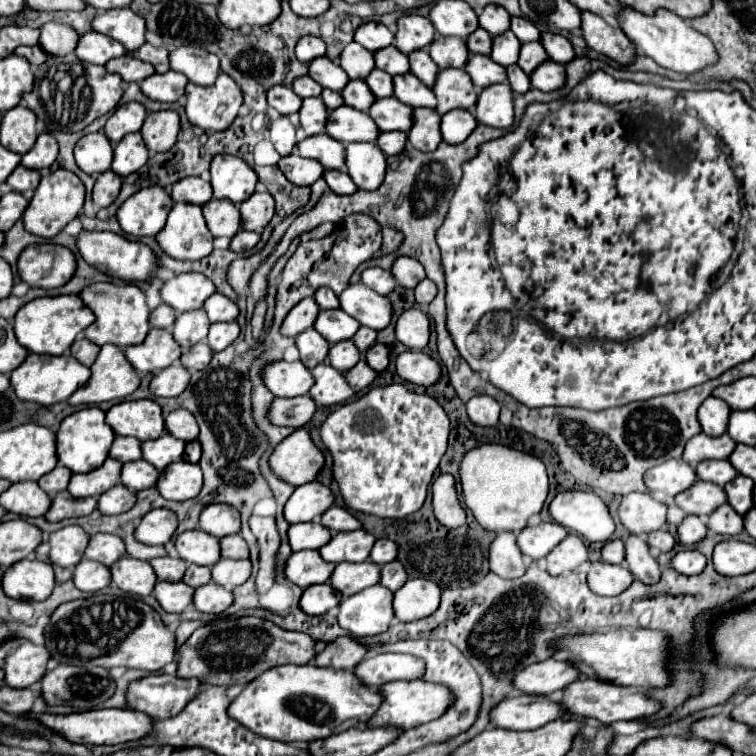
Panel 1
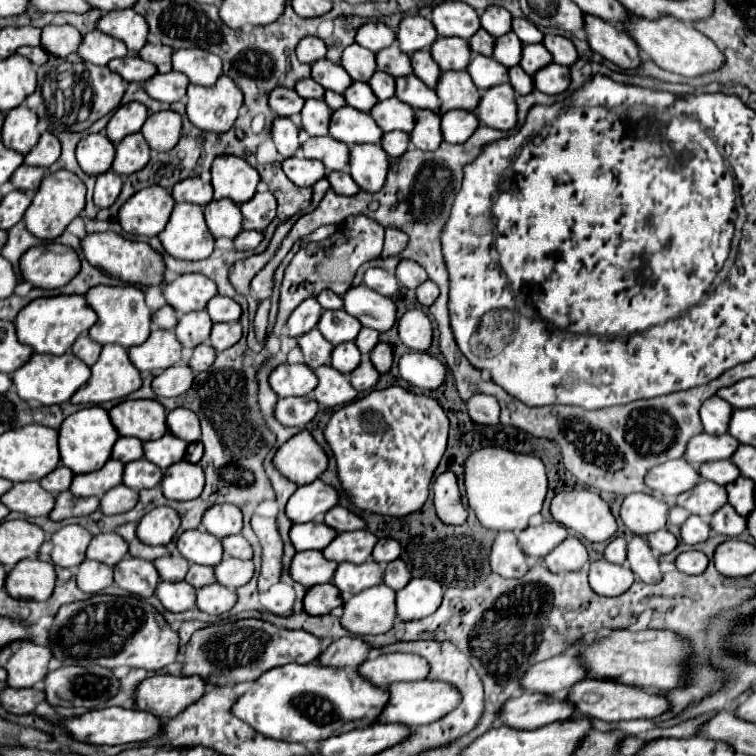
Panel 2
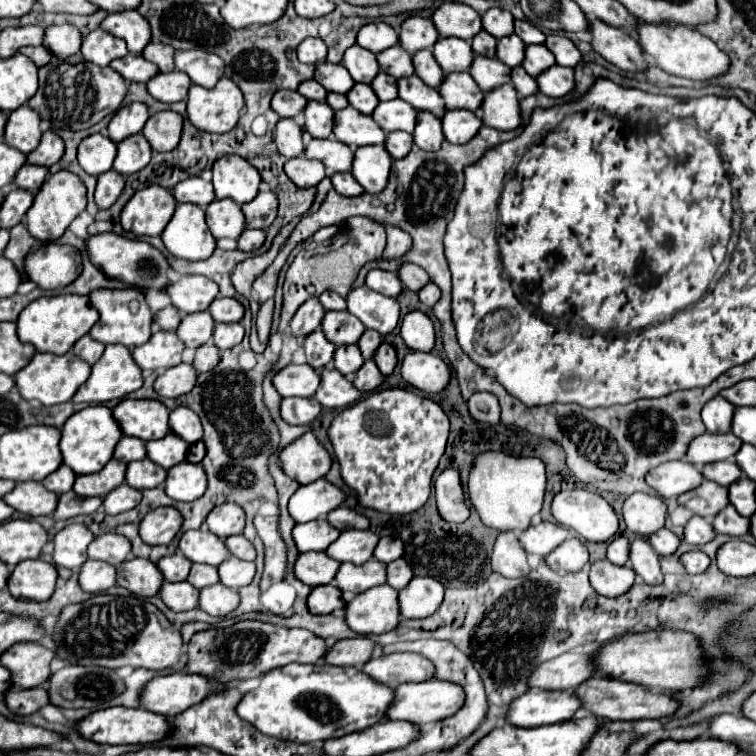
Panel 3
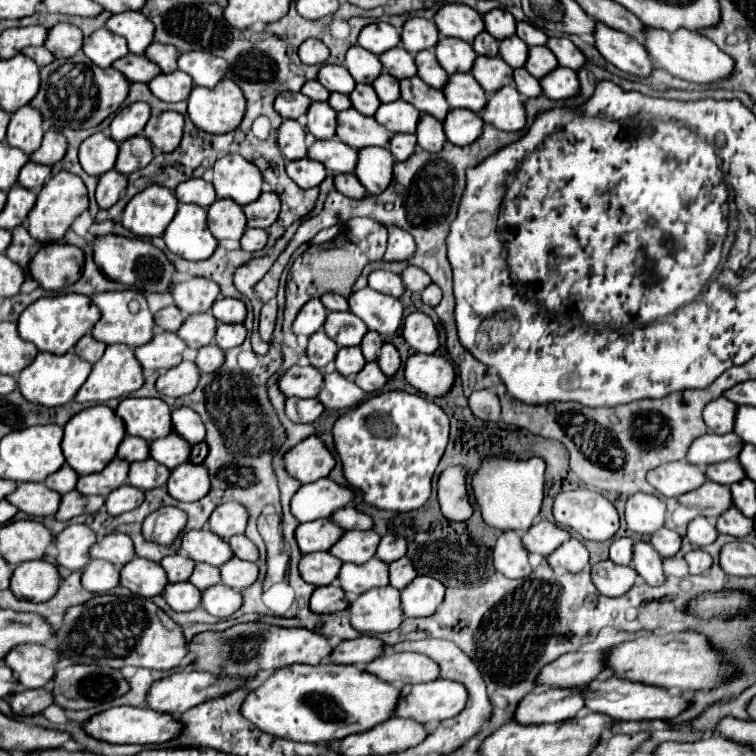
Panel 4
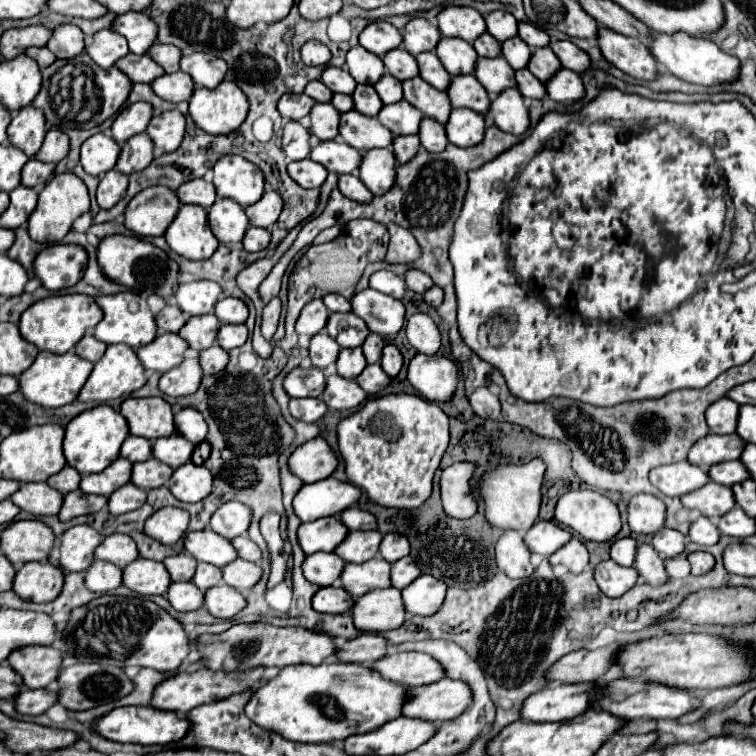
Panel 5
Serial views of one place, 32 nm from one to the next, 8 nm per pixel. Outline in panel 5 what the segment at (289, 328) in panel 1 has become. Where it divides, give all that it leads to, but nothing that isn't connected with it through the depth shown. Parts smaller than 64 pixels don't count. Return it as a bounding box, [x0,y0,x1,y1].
[296,300,330,336]

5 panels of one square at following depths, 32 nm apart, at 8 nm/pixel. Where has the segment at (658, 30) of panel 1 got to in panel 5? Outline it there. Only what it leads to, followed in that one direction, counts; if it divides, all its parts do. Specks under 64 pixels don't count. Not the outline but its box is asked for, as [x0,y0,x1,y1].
[650,32,740,86]

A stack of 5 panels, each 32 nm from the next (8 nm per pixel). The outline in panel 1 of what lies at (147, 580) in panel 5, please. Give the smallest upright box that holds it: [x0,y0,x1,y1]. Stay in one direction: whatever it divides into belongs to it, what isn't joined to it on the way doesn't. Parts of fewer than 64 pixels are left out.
[110,558,158,596]

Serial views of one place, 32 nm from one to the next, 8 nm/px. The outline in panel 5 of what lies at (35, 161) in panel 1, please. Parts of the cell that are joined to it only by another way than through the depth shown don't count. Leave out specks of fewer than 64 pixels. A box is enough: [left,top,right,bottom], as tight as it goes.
[34,130,70,164]

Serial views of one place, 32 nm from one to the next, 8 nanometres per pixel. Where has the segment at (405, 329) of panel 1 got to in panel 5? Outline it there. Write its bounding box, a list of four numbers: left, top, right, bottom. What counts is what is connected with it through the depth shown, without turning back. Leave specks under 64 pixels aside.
[406,314,442,354]

